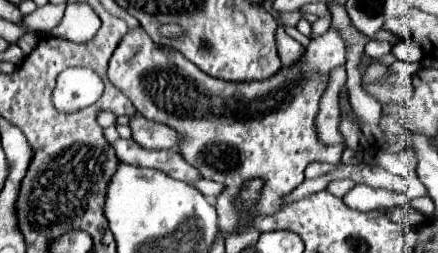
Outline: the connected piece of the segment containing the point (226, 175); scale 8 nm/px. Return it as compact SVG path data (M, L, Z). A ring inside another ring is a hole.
M142 28L130 30L122 44L114 50L110 58L108 78L114 86L122 88L126 96L130 96L132 104L136 106L138 114L142 114L148 120L160 122L170 126L178 132L180 146L178 152L182 158L194 166L202 178L214 180L224 184L224 192L216 198L216 212L218 212L218 224L224 232L234 232L234 228L242 222L238 218L240 208L236 206L236 194L242 188L242 184L250 178L266 178L266 186L262 190L260 202L246 210L242 208L242 214L250 220L252 214L276 214L282 208L282 198L290 194L296 186L304 182L304 168L312 162L328 162L338 164L342 156L342 146L324 146L316 138L314 130L314 116L318 112L320 98L328 84L328 74L332 68L346 64L346 48L340 34L330 28L326 34L312 38L310 46L306 48L306 56L302 58L302 64L294 68L294 72L278 72L278 76L270 80L260 80L254 84L226 84L218 78L206 76L200 68L190 64L182 54L170 50L170 48L158 48L150 38L146 38L146 32Z

